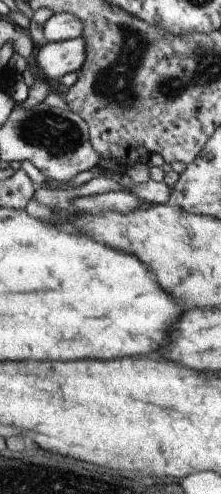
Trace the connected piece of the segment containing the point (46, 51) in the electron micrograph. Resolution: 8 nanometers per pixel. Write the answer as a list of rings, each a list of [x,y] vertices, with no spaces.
[[[79,36],[43,44],[34,58],[44,75],[41,78],[54,85],[61,76],[76,72],[85,54],[84,39]]]

